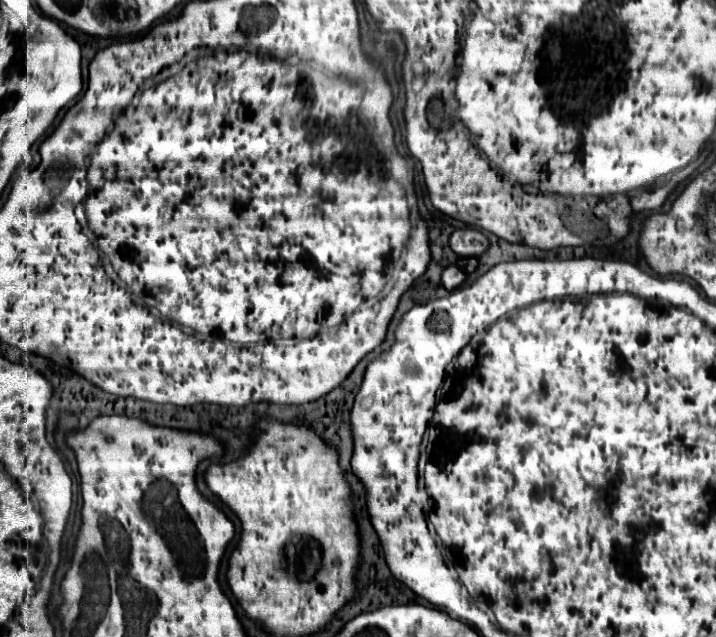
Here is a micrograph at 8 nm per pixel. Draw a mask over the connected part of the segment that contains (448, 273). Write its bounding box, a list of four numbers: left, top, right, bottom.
[442,266,466,290]

